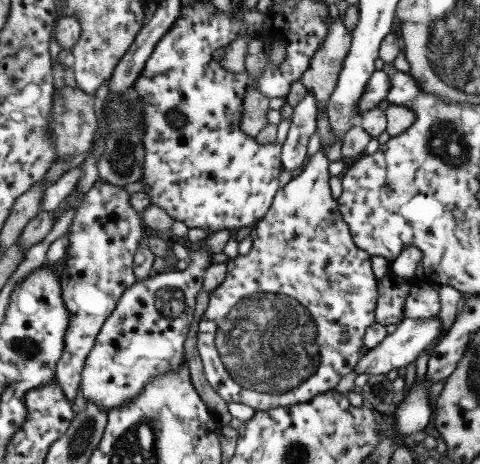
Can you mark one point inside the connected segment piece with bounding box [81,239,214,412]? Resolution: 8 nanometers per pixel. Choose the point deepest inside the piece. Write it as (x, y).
(144, 336)

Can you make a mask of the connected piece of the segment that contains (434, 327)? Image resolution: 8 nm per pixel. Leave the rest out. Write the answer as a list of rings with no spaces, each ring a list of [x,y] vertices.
[[[440,316],[430,318],[406,318],[398,324],[392,334],[387,334],[384,341],[375,348],[368,350],[357,363],[355,371],[357,374],[366,373],[369,375],[388,374],[391,370],[407,367],[414,363],[429,344],[434,344],[440,339],[442,330]]]

